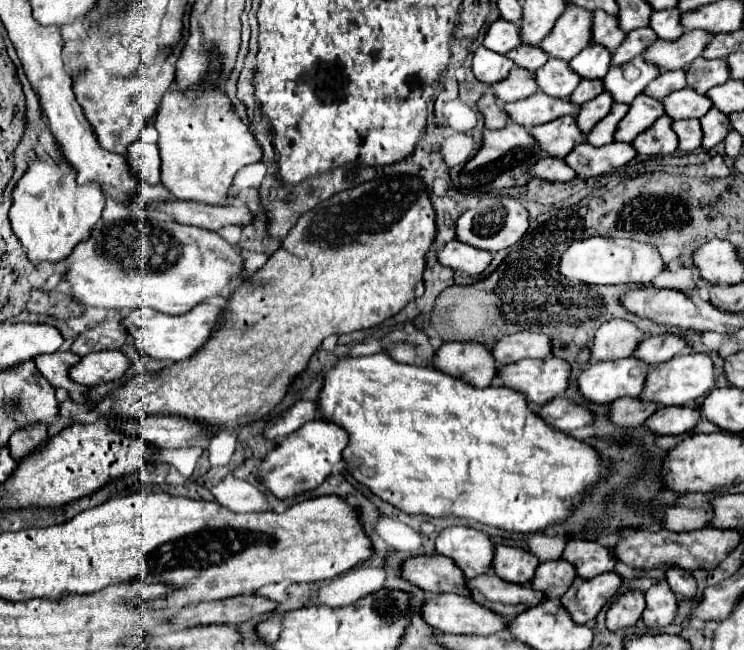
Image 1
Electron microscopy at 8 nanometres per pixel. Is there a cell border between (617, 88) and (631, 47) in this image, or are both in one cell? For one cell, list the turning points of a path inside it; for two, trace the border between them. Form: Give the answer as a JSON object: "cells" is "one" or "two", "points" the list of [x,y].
{"cells":"two","points":[[610,66],[622,67],[623,65],[625,65],[625,63],[631,61],[631,59],[637,58],[638,56],[642,56]]}

